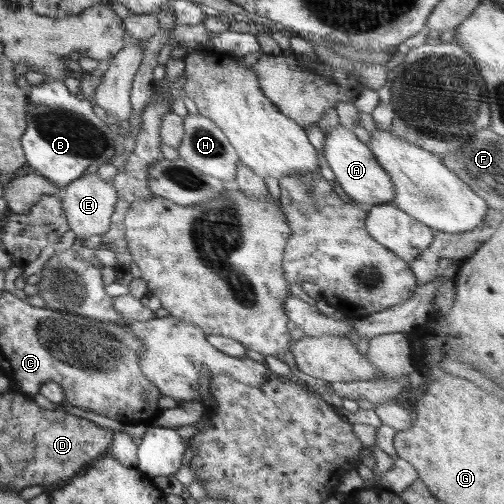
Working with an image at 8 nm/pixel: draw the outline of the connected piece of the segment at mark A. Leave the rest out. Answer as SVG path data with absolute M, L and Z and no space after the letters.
M339 124L325 135L322 152L328 162L327 166L335 174L335 180L340 184L342 190L356 203L364 207L372 207L393 200L395 192L388 172L376 160L369 146L362 143L352 130L348 130Z

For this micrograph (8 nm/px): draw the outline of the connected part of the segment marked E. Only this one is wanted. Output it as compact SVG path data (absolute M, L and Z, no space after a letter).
M96 173L69 182L62 188L60 199L70 230L77 238L84 241L92 235L104 235L110 229L111 214L114 212L118 197L112 183L102 181Z

